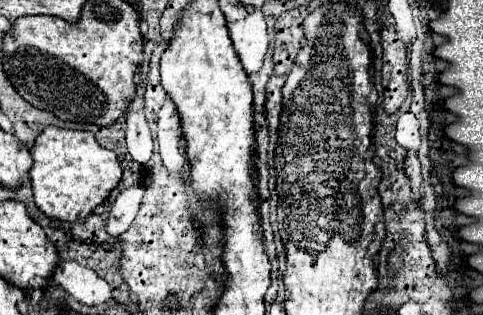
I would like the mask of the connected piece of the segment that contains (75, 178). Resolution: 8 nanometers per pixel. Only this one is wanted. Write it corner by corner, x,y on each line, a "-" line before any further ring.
47,126
31,148
33,168
29,172
33,200
49,218
63,222
81,222
107,200
121,180
121,166
115,152
97,144
95,136
85,130
65,130

